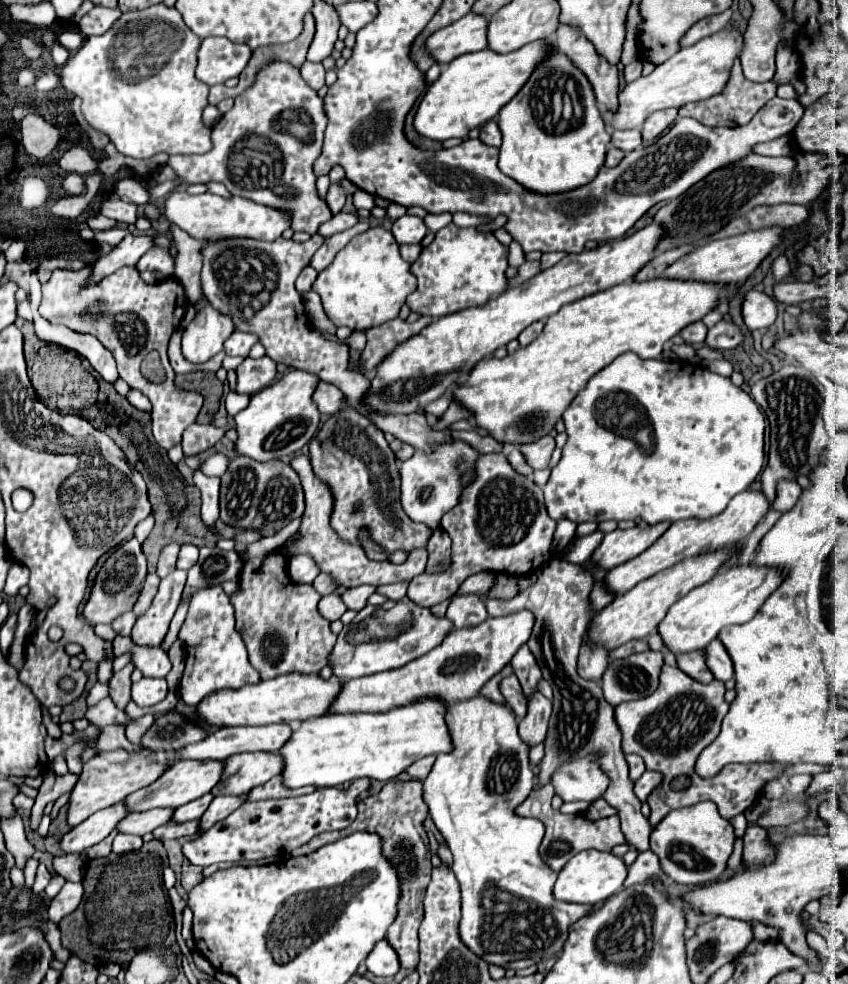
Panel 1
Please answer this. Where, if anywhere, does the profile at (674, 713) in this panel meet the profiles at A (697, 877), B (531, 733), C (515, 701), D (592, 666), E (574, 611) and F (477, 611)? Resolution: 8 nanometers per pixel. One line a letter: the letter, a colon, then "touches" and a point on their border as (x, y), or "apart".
A: touches (690, 806)
B: apart
C: apart
D: apart
E: touches (619, 732)
F: apart

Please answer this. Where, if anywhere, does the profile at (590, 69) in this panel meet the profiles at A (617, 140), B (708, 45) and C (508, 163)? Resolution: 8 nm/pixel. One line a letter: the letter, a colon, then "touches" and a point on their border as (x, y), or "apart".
A: apart
B: touches (617, 103)
C: touches (584, 74)

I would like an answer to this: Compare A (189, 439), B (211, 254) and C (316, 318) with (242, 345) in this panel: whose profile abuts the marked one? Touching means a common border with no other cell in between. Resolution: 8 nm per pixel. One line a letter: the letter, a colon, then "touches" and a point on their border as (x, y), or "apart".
A: apart
B: touches (249, 332)
C: apart

